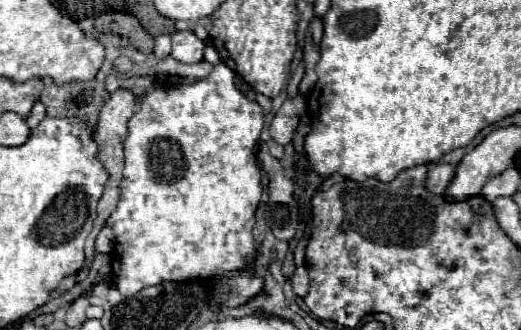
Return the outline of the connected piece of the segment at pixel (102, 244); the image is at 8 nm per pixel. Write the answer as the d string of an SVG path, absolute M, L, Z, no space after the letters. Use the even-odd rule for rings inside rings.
M105 225L95 239L95 251L97 253L111 253L113 247L115 247L115 235L113 235L111 227Z

